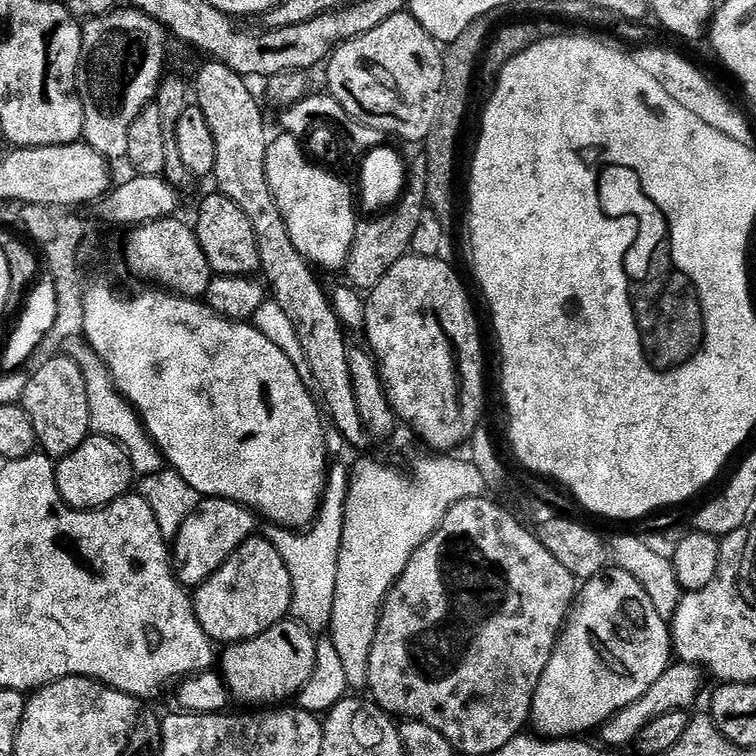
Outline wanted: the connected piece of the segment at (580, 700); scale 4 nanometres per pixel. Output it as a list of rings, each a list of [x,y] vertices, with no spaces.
[[[609,566],[590,578],[579,589],[574,607],[556,641],[556,653],[550,658],[532,703],[531,727],[544,738],[576,738],[579,732],[607,725],[608,719],[618,710],[630,706],[673,663],[674,649],[669,621],[654,610],[650,594],[630,574],[618,566]]]

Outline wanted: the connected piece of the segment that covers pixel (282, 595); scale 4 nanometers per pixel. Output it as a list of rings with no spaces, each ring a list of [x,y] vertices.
[[[247,540],[221,568],[194,592],[196,617],[217,645],[254,638],[280,623],[292,610],[292,583],[282,554],[268,540]]]

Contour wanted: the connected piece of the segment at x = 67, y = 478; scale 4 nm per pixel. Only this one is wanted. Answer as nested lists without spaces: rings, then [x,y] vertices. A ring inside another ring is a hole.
[[[89,435],[78,450],[74,450],[69,456],[63,457],[56,464],[56,481],[60,497],[72,508],[81,510],[95,510],[107,508],[113,504],[119,496],[129,495],[134,477],[132,460],[128,453],[106,436]]]

